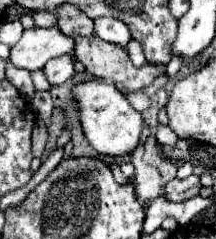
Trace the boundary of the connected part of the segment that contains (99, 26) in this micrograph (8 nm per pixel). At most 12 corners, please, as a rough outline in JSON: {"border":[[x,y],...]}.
{"border":[[99,17],[95,35],[125,47],[131,39],[123,21]]}

